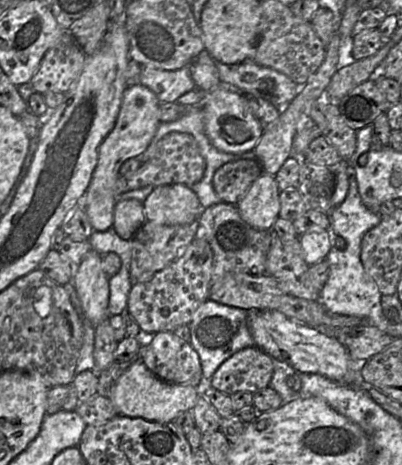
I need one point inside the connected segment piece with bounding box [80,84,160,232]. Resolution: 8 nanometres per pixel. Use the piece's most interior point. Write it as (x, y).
(138, 119)

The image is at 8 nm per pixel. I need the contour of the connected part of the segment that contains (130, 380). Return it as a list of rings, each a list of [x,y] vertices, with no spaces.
[[[136,359],[118,378],[109,398],[119,415],[153,422],[174,422],[180,414],[194,408],[200,395],[201,389],[197,387],[168,383],[159,379],[141,359]]]

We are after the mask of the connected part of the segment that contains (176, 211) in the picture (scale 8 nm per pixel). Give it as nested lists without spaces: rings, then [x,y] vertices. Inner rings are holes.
[[[184,184],[154,187],[142,204],[147,221],[165,225],[190,224],[204,210],[197,195]]]

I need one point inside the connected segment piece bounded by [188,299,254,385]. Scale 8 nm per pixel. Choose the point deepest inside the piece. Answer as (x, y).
(218, 331)

